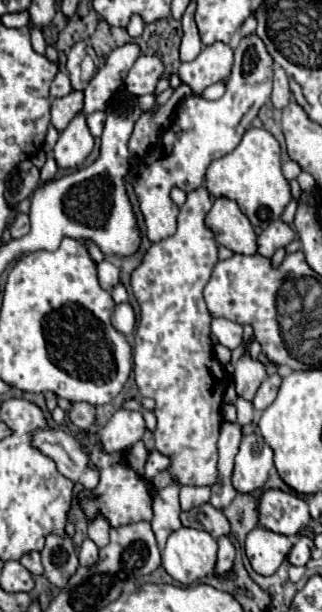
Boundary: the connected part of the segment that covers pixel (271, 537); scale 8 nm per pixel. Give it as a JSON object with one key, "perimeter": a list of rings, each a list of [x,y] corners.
{"perimeter":[[[255,527],[245,539],[245,555],[251,567],[261,575],[273,575],[285,561],[291,549],[291,541],[285,535]]]}

